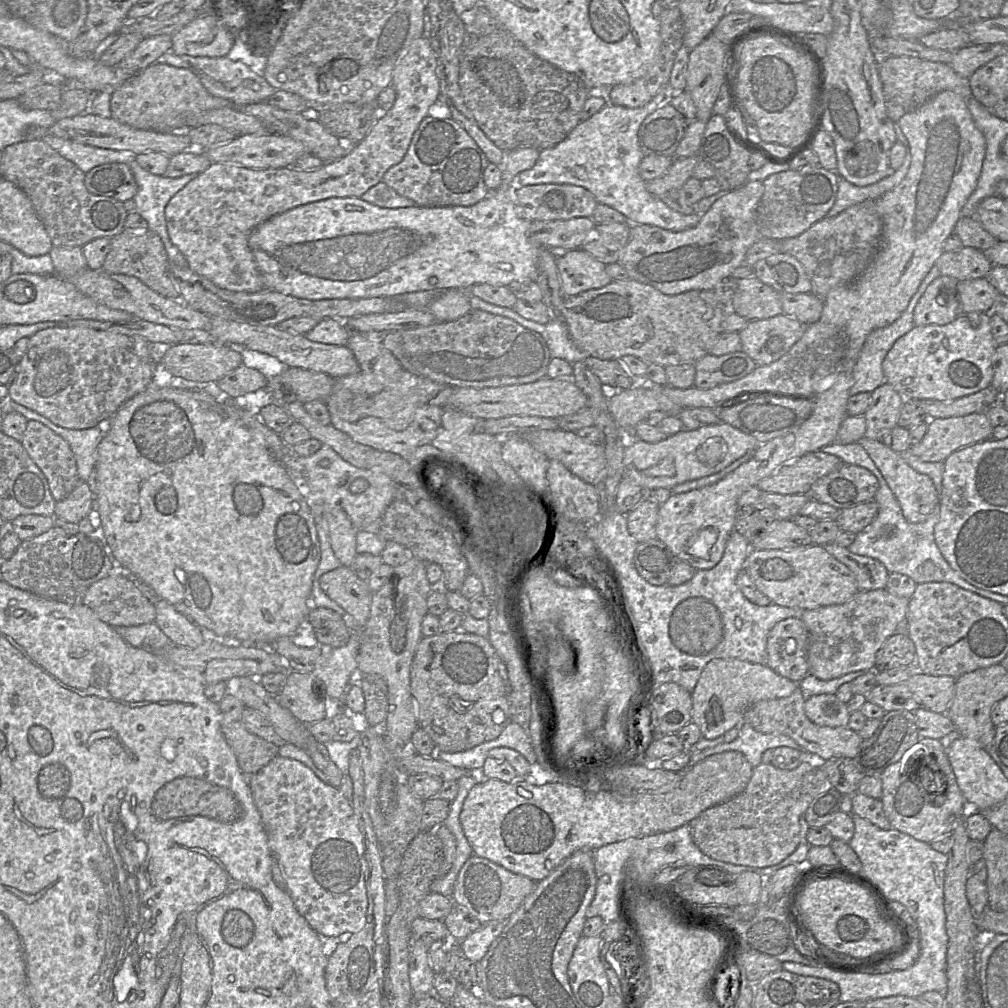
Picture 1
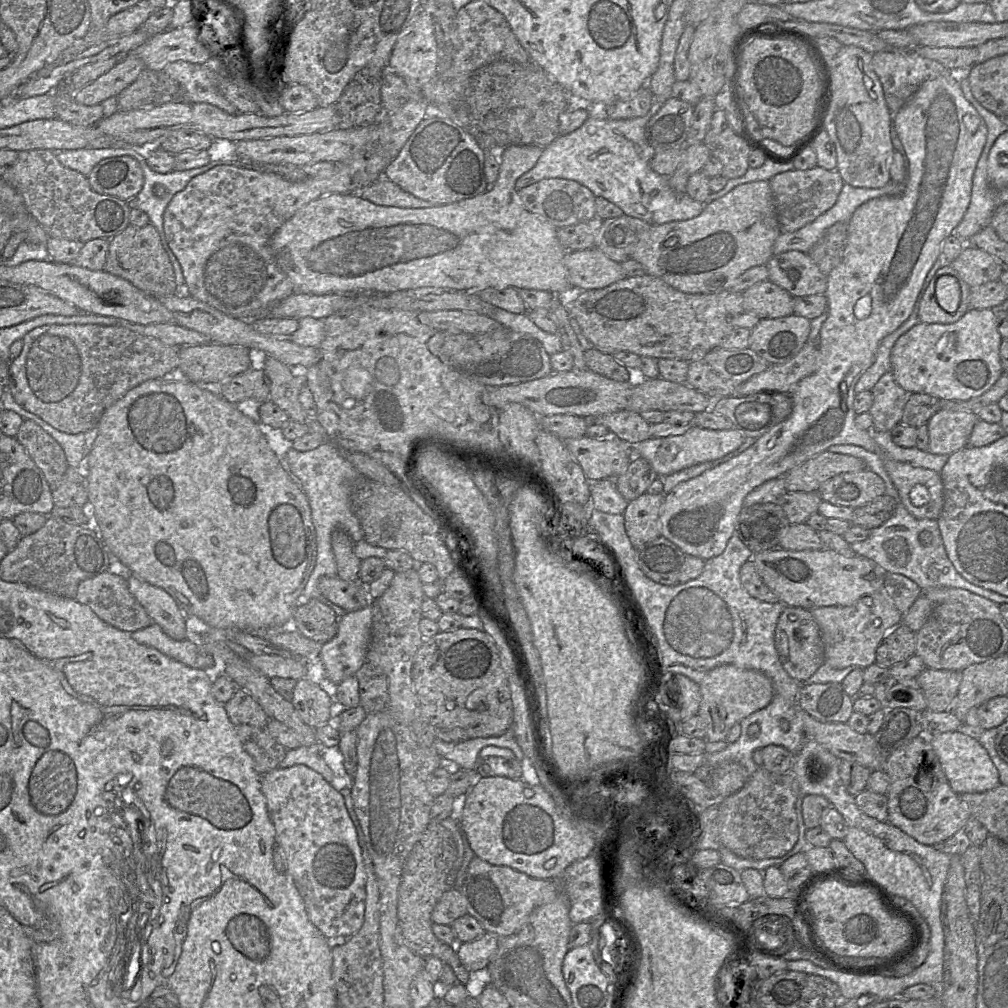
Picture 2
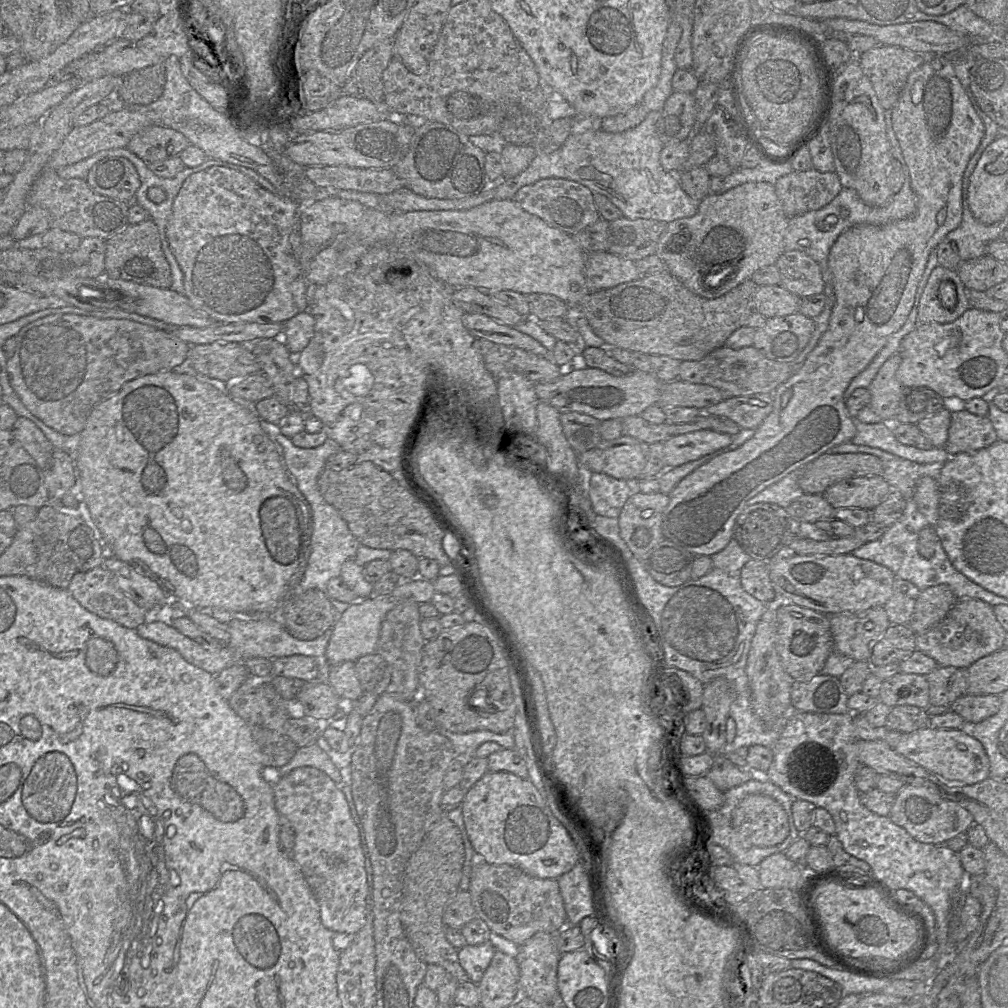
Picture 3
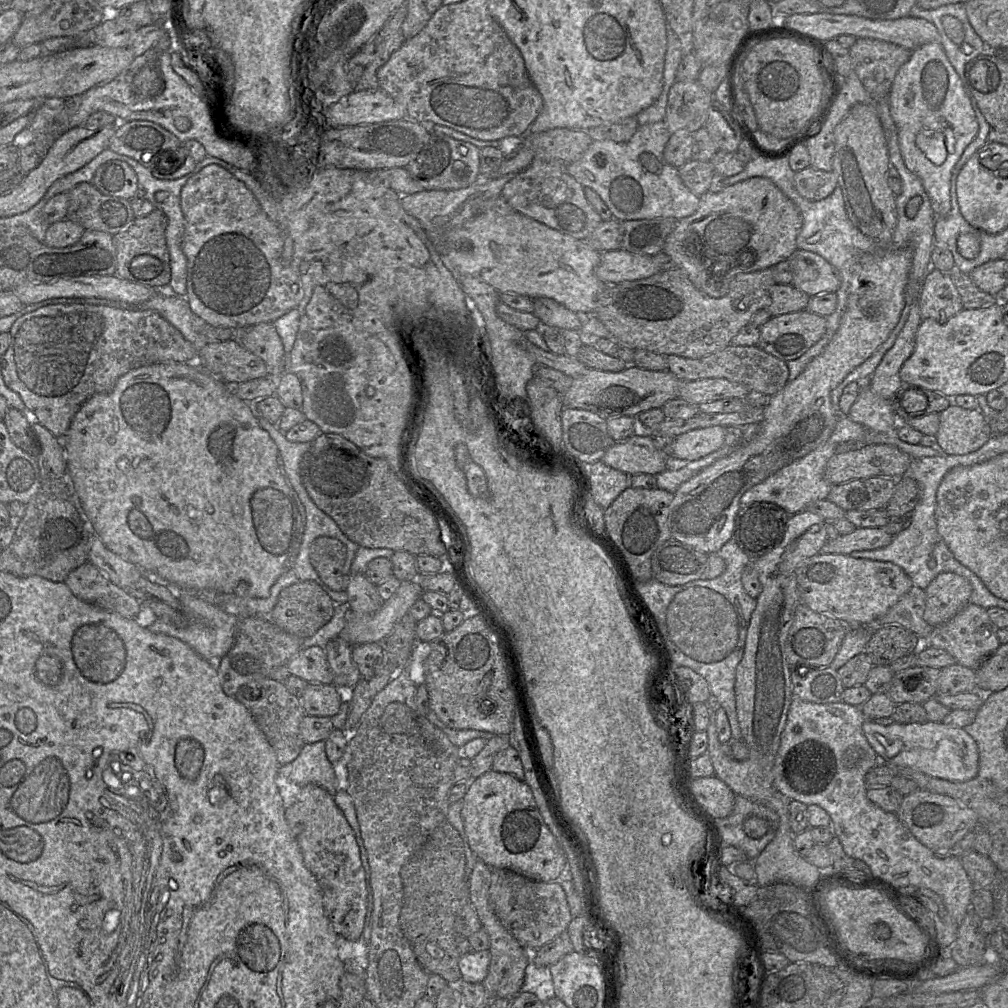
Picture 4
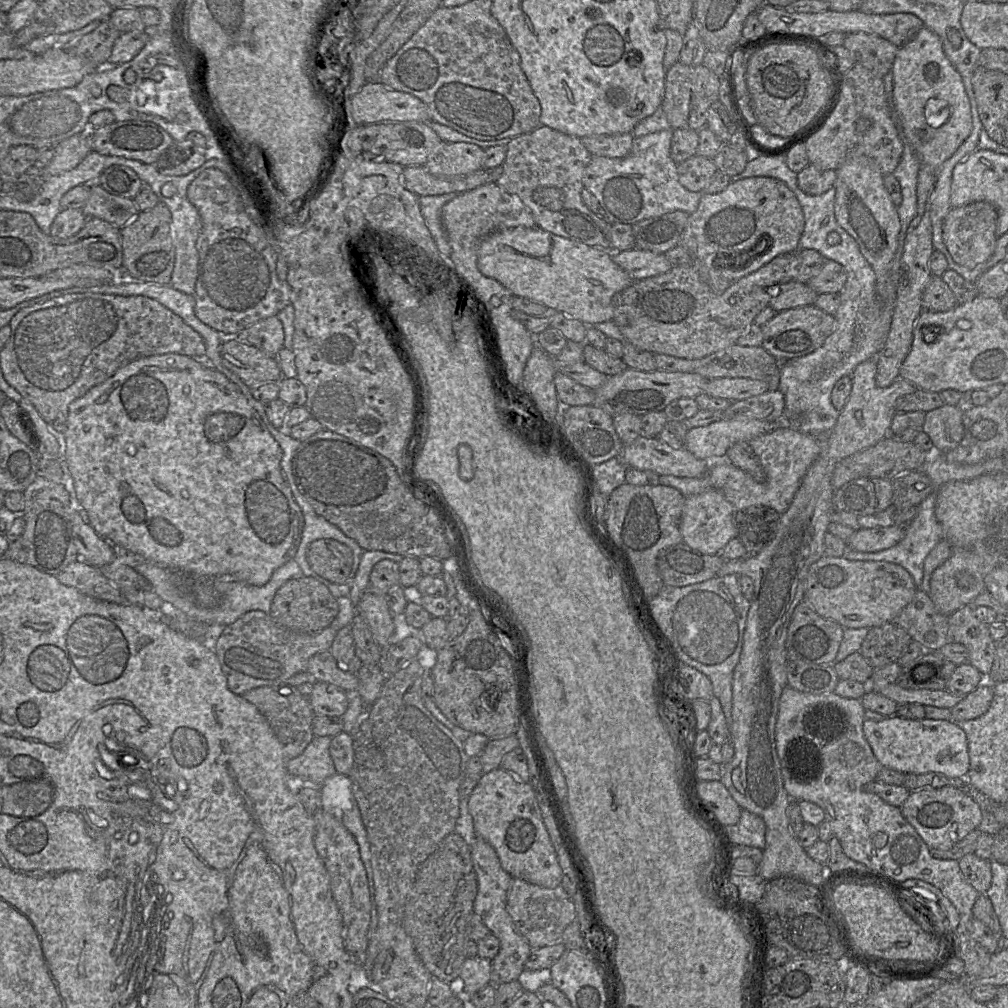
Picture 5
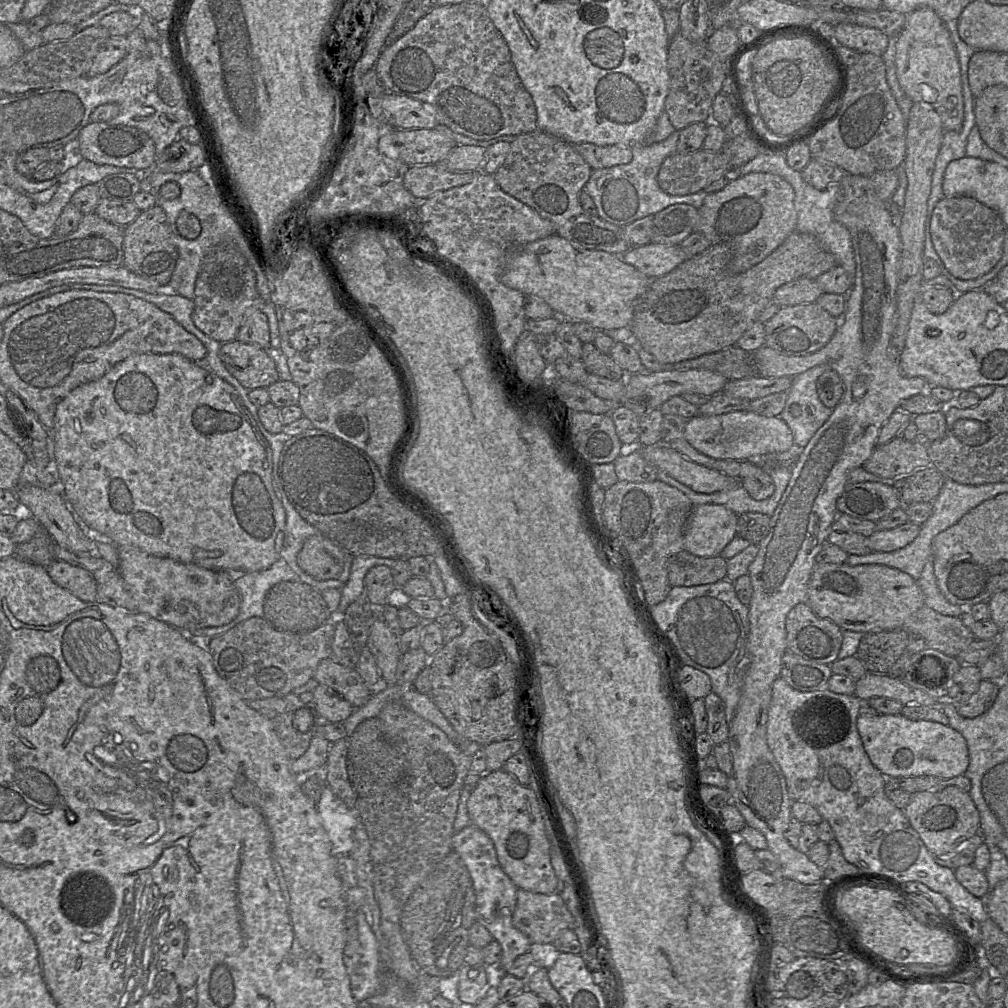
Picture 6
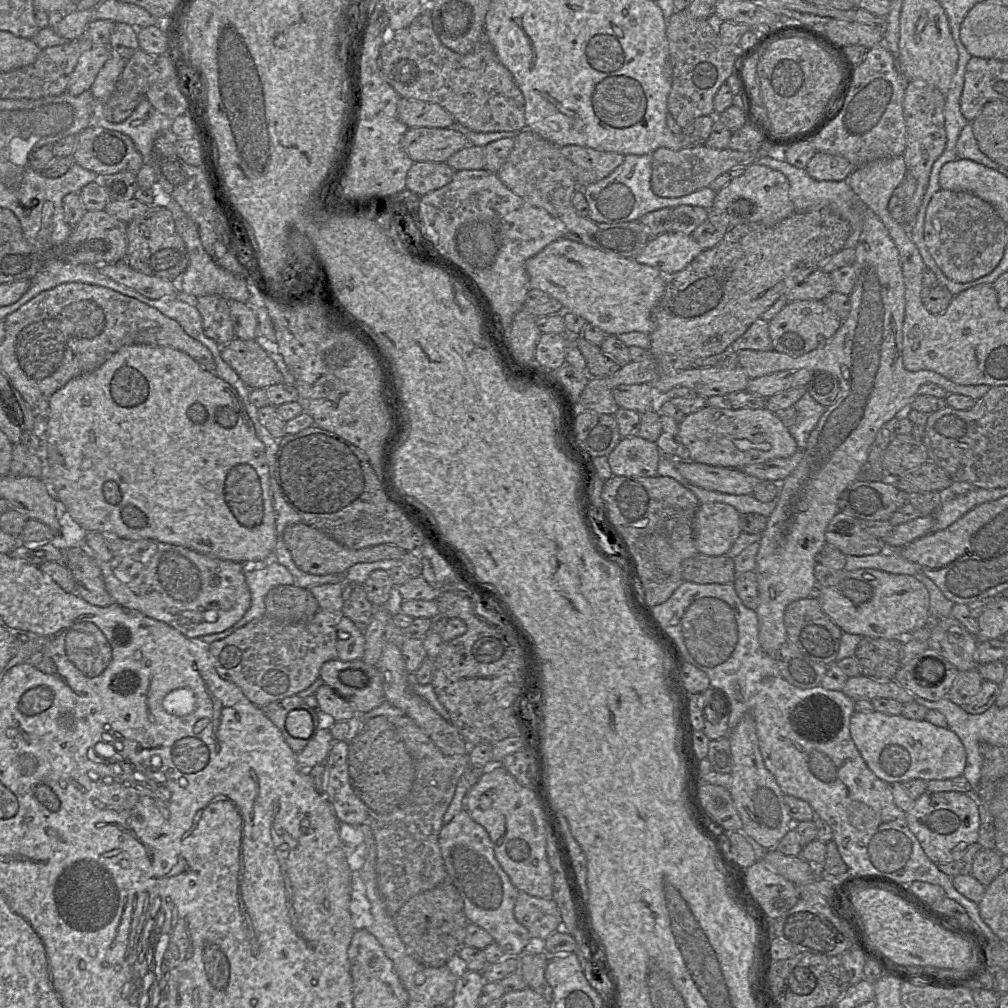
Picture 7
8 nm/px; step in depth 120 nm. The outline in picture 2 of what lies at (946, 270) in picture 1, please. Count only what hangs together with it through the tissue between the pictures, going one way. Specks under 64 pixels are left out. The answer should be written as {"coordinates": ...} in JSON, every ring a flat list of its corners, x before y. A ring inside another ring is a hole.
{"coordinates":[[965,244,962,252,950,266,970,287,998,280,1005,266,994,256,970,244]]}

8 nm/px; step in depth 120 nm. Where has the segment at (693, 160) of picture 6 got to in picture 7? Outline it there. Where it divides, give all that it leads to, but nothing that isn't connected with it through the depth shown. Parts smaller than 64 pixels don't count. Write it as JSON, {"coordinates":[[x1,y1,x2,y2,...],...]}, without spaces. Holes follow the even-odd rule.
{"coordinates":[[706,145,672,150,658,148,652,153,652,191,663,198,678,198,707,188,717,177,739,166,755,163,765,151,742,152,730,148,714,149]]}

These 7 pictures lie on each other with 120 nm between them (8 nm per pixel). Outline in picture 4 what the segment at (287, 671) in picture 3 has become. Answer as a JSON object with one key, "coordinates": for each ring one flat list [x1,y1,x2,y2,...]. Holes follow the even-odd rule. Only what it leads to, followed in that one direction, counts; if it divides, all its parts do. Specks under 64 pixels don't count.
{"coordinates":[[320,646,302,649,287,663,290,675,310,683,333,684,334,676,327,661,326,650]]}

